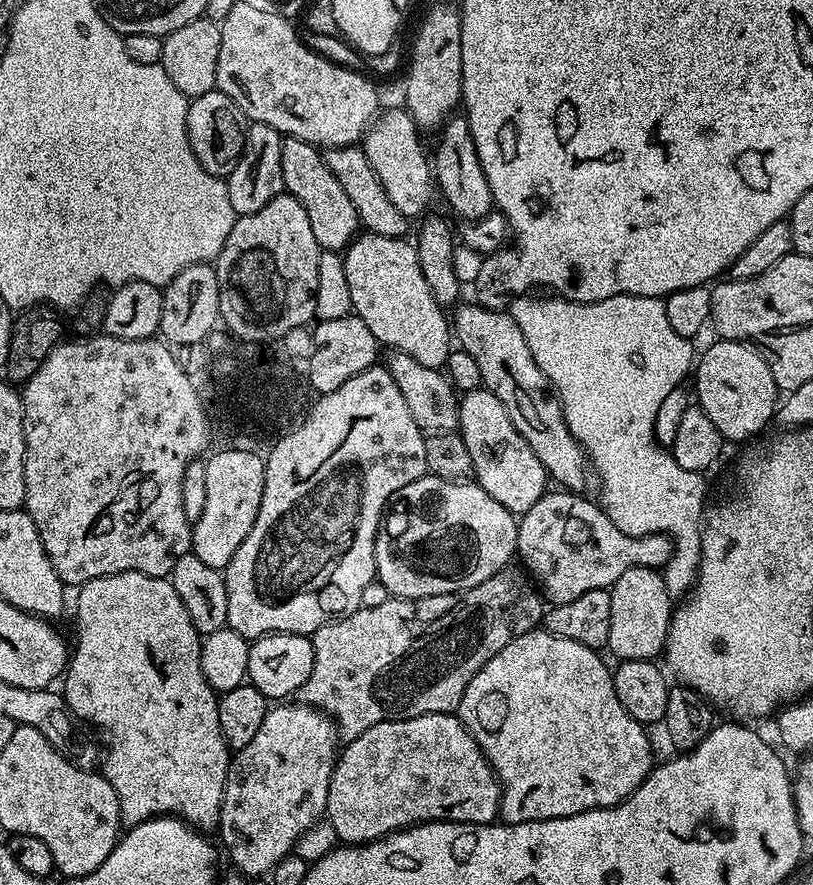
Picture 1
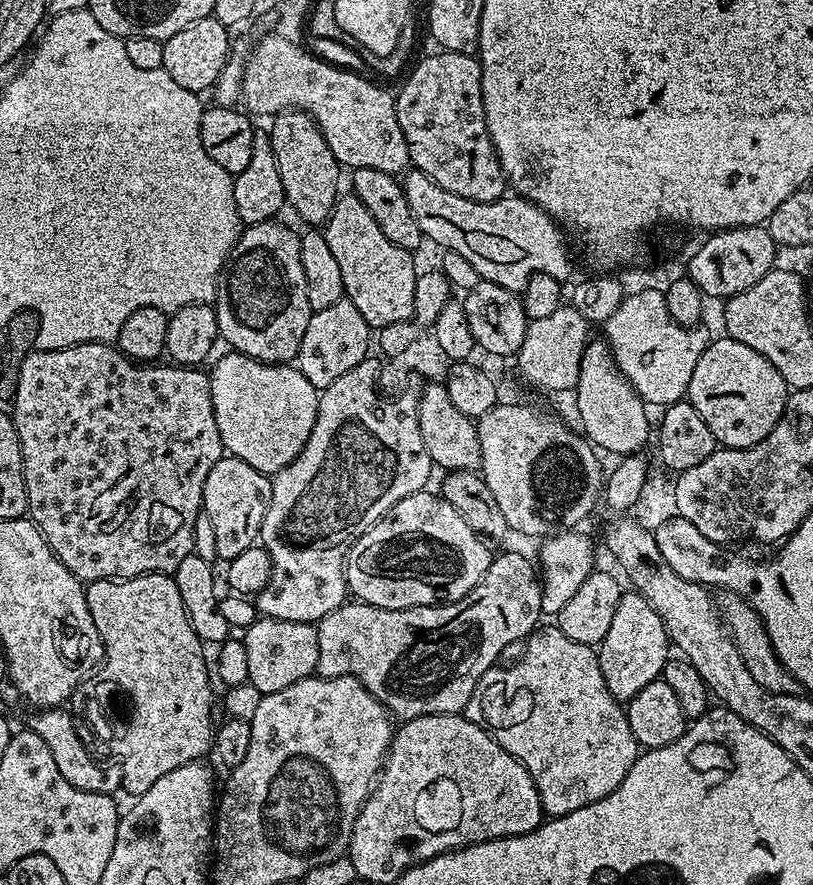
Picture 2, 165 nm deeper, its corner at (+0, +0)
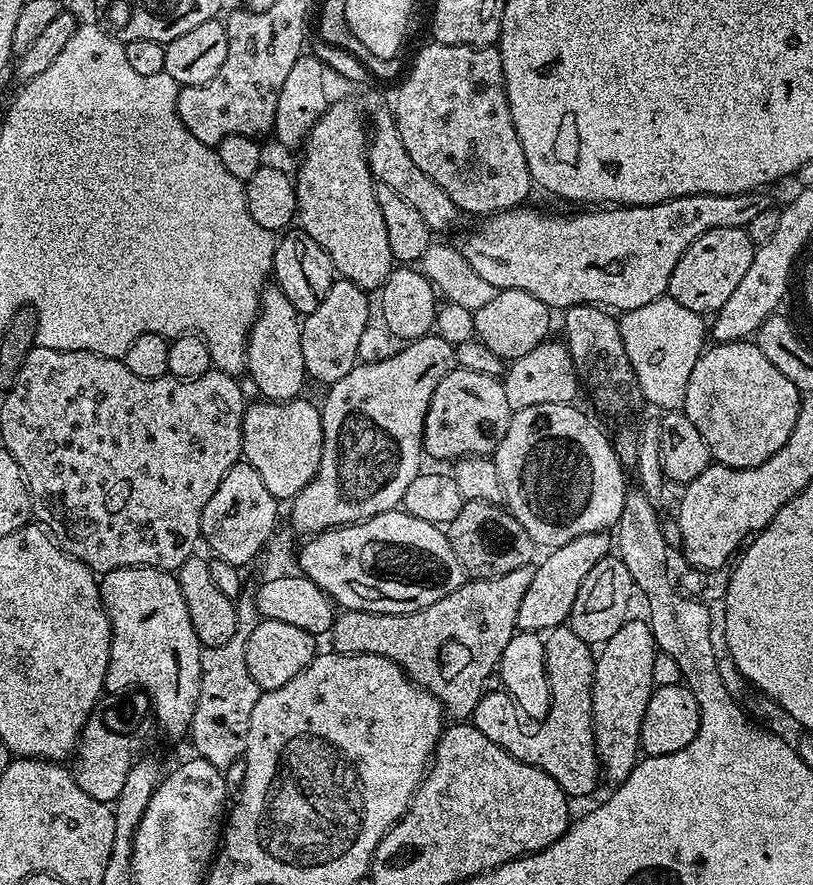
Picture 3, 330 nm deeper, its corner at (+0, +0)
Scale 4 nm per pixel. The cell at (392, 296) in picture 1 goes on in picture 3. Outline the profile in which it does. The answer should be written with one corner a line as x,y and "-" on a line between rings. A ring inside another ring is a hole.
354,101
329,103
328,109
303,142
304,157
300,160
300,169
294,172
294,183
299,227
310,234
310,238
314,238
314,242
318,242
326,254
330,254
330,262
343,279
365,290
379,290
392,273
394,261
390,254
390,242
386,238
386,222
382,222
382,210
378,210
377,183
368,165
366,145
369,139
365,113
364,116
360,113

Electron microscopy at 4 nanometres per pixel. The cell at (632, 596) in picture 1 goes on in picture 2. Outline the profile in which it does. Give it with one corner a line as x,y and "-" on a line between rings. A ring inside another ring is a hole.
635,590
625,591
618,602
618,610
614,610
610,630
606,630
606,638
598,645
602,678
606,678
606,686
613,698
630,701
650,682
661,679
661,672
670,659
668,650
670,641
666,626
654,607

